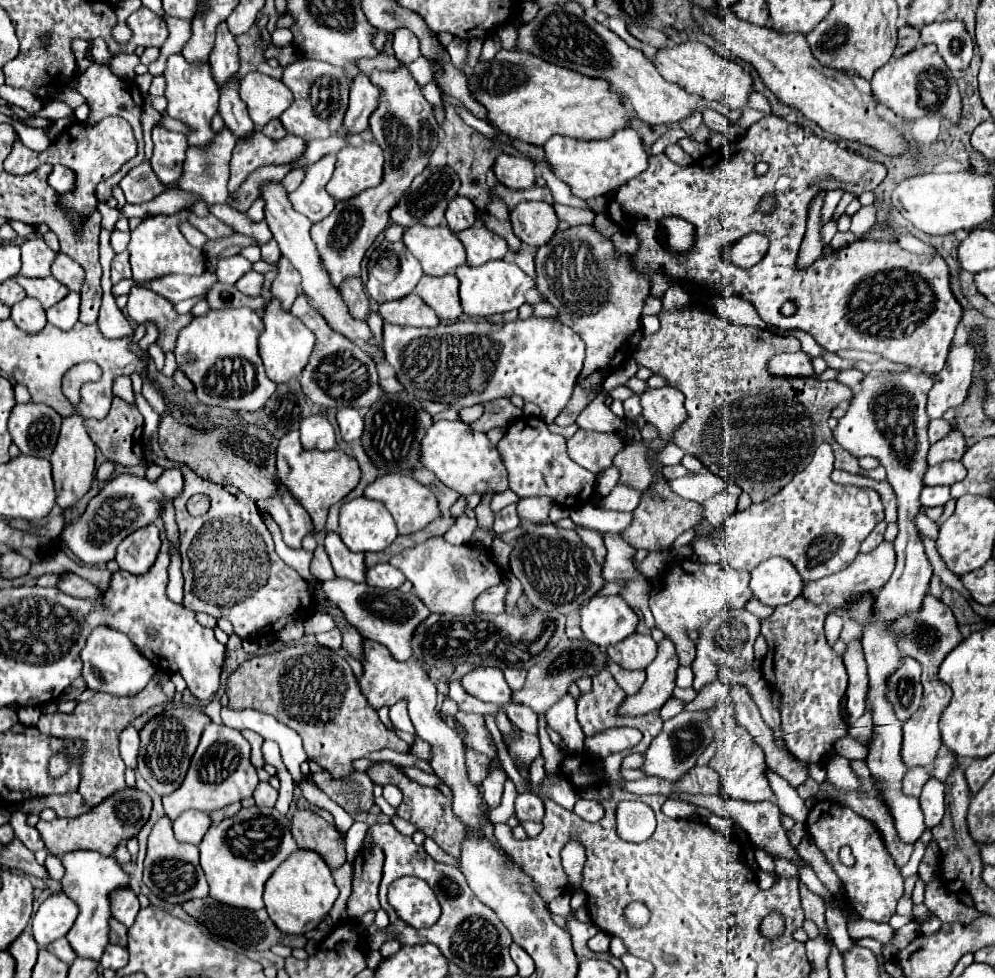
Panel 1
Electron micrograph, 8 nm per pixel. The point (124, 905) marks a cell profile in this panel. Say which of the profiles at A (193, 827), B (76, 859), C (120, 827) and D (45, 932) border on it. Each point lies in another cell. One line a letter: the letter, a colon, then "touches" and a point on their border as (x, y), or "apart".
A: apart
B: touches (110, 899)
C: apart
D: apart

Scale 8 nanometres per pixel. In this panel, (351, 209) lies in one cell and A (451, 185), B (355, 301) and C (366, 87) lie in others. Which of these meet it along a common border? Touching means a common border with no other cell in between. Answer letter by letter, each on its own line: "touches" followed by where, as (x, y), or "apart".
A: touches (405, 191)
B: touches (348, 279)
C: touches (377, 99)

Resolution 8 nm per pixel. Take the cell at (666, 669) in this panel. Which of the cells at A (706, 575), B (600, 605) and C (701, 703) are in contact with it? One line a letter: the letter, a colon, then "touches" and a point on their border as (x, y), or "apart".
A: touches (674, 649)
B: apart
C: apart

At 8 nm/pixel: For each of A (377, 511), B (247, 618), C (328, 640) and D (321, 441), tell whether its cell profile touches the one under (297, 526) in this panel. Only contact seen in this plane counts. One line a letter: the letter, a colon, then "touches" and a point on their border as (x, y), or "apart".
A: apart
B: touches (257, 508)
C: apart
D: apart

